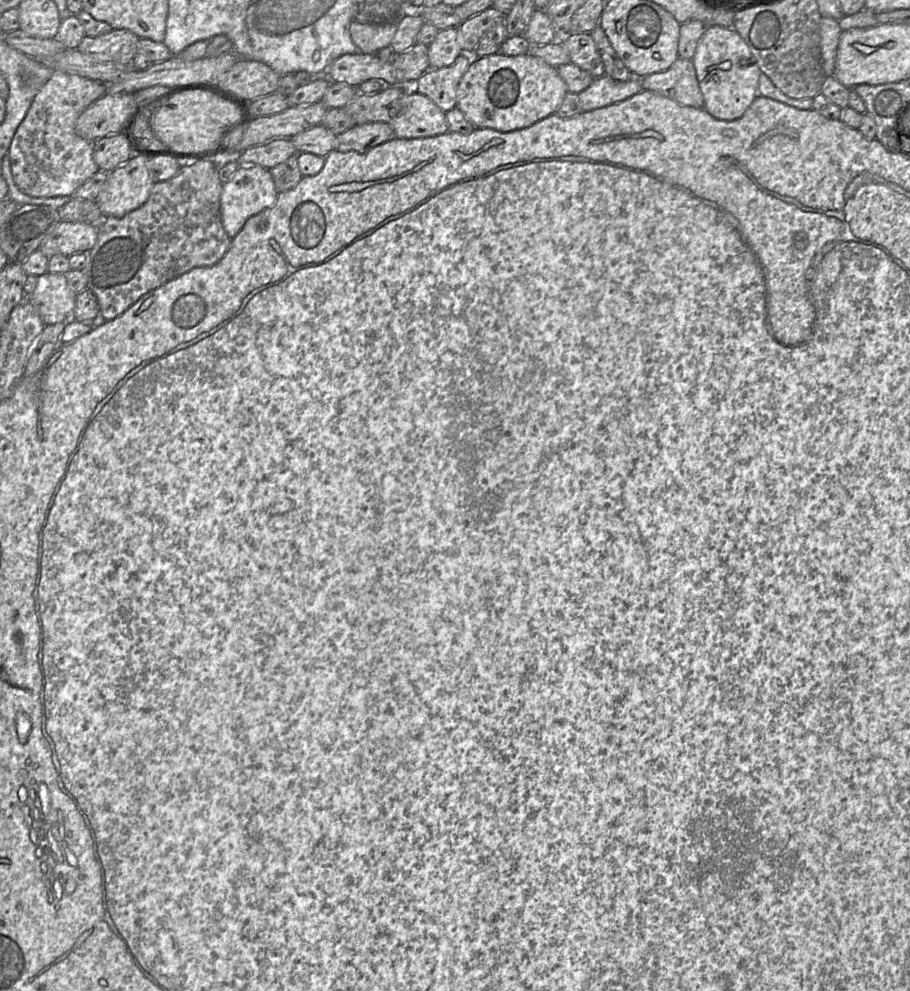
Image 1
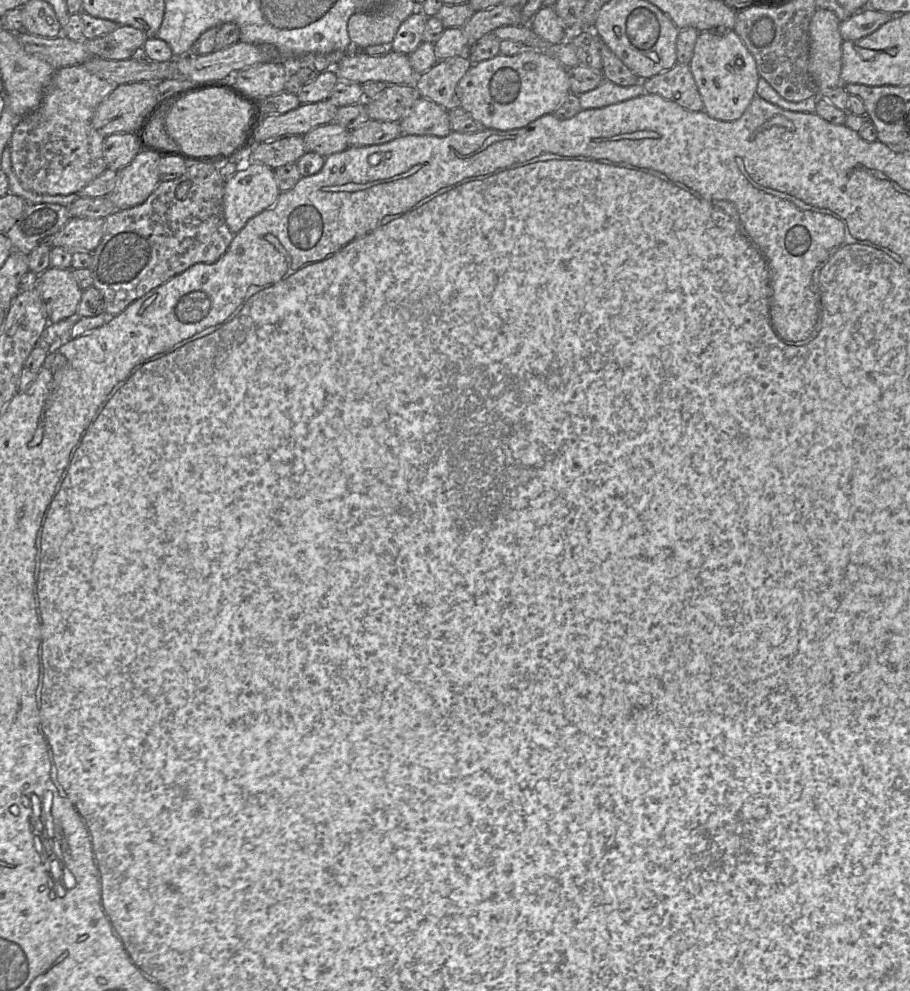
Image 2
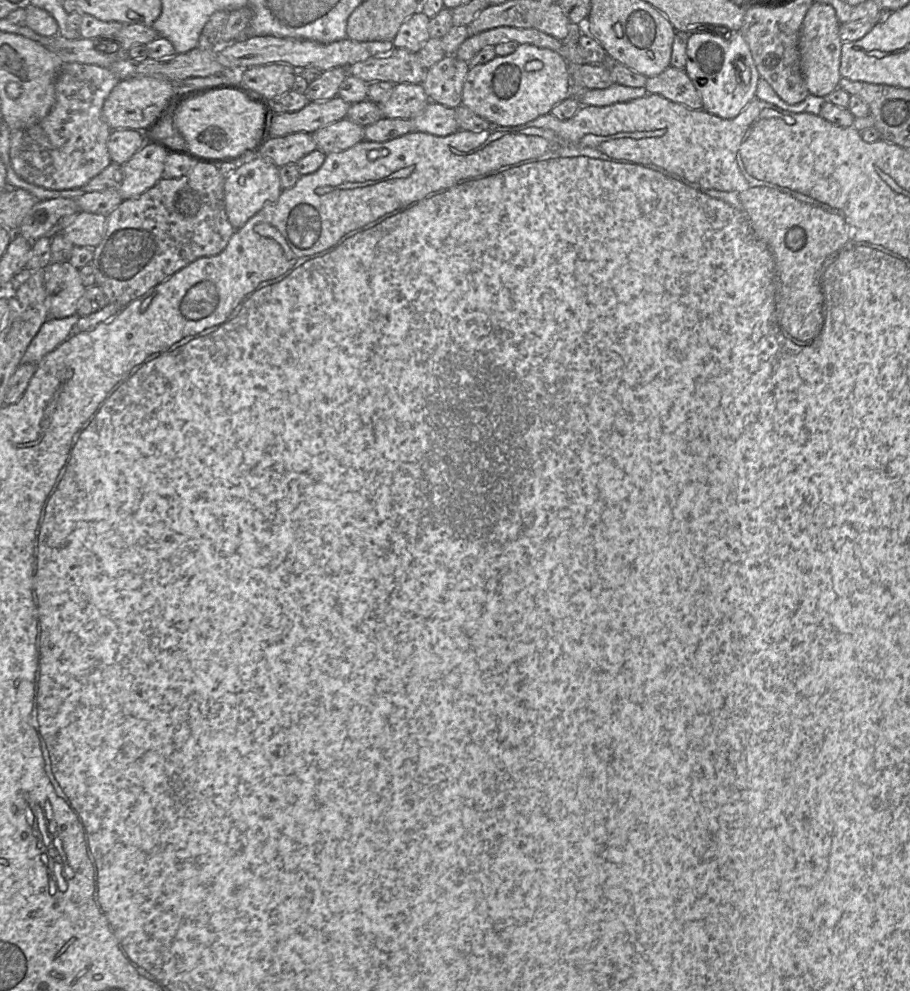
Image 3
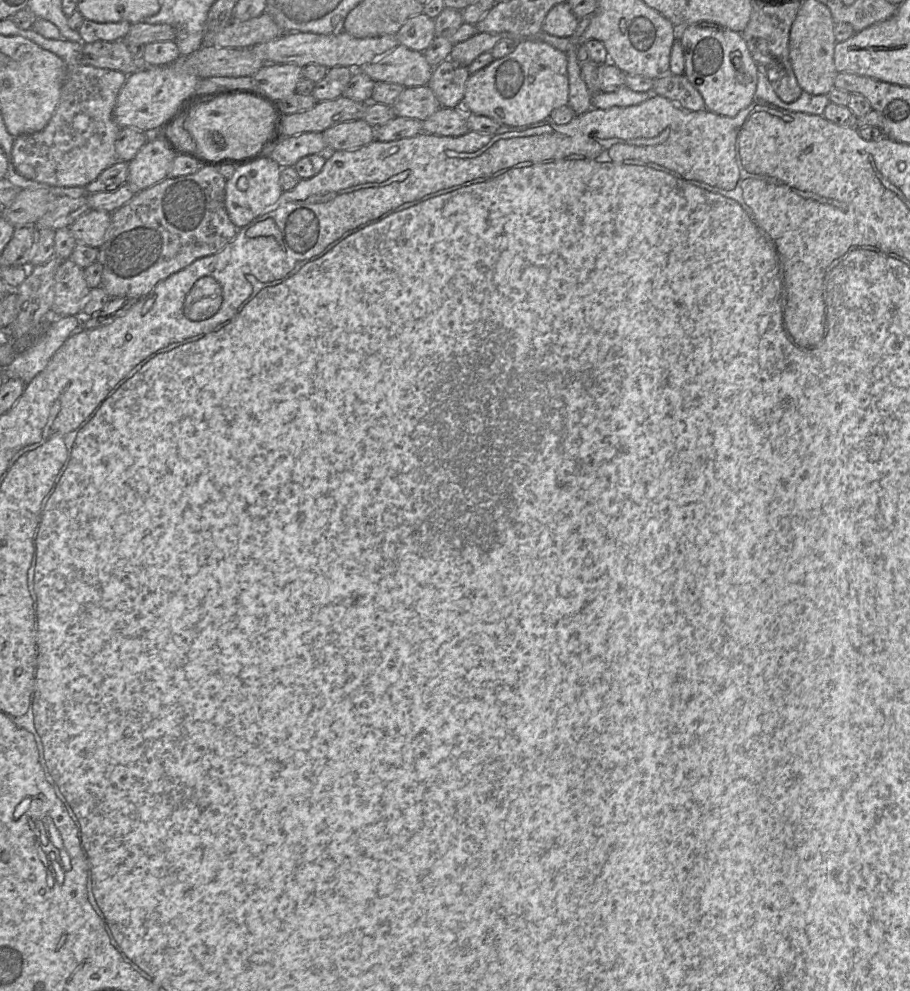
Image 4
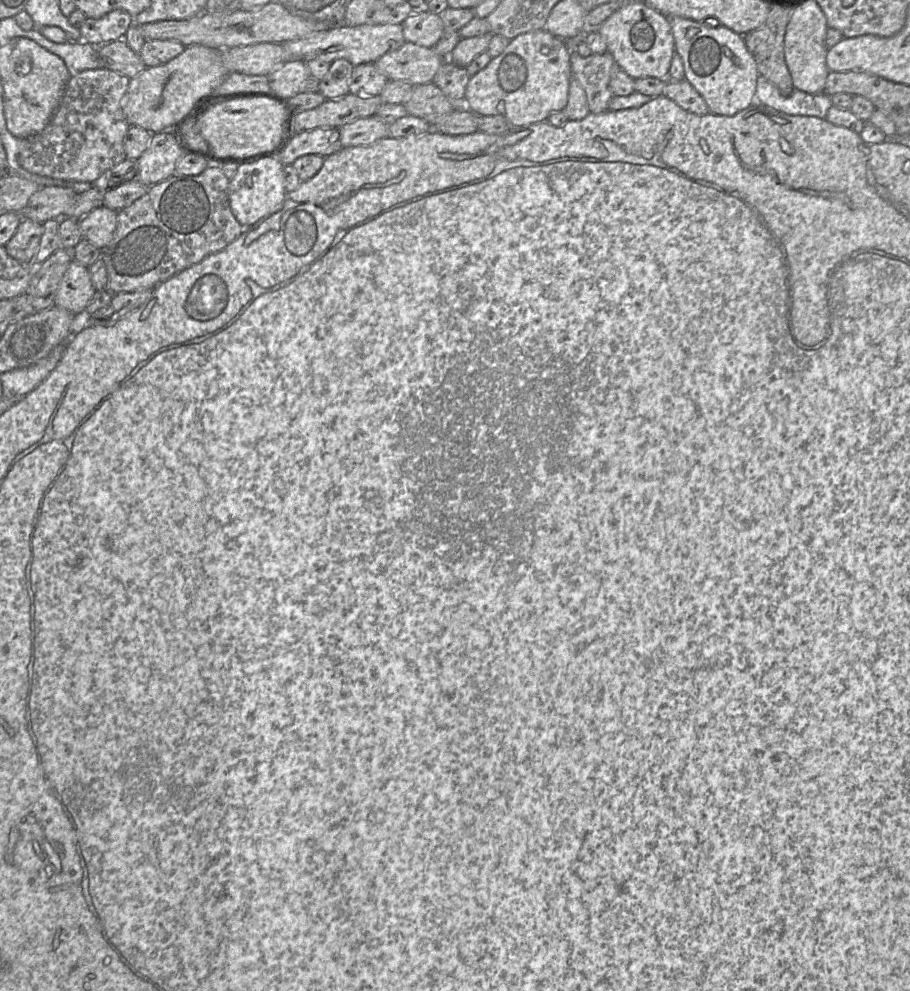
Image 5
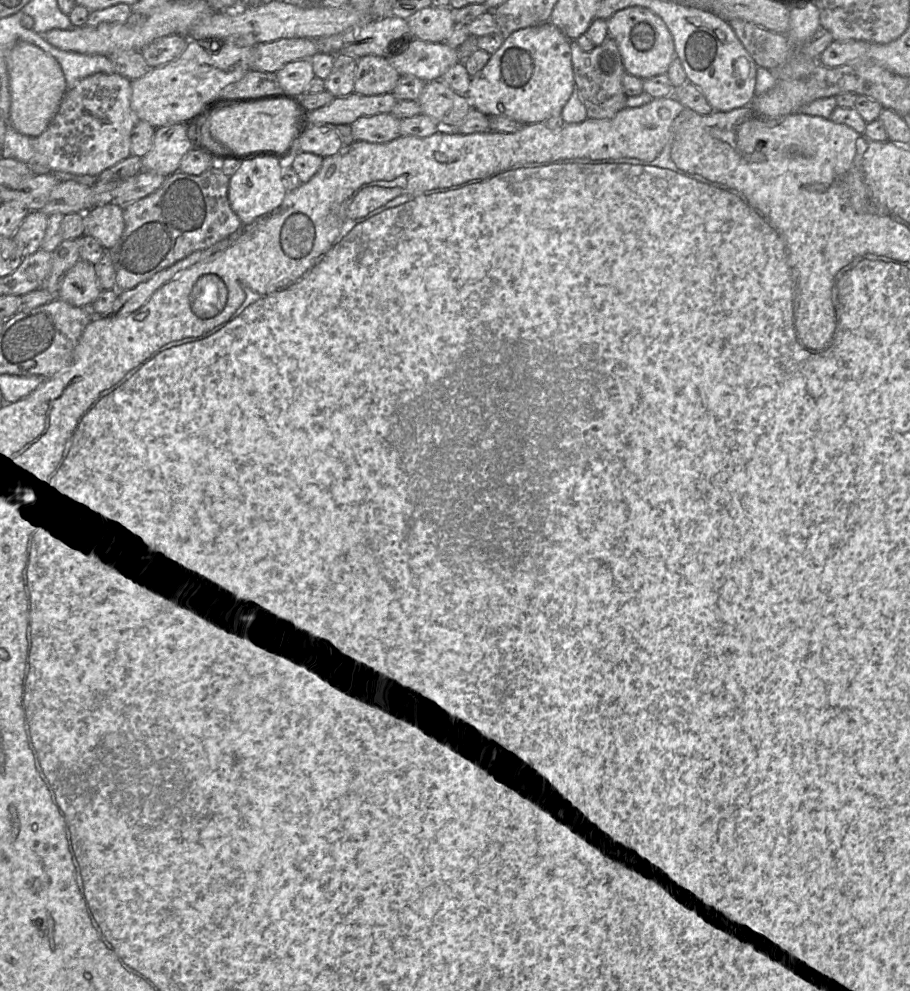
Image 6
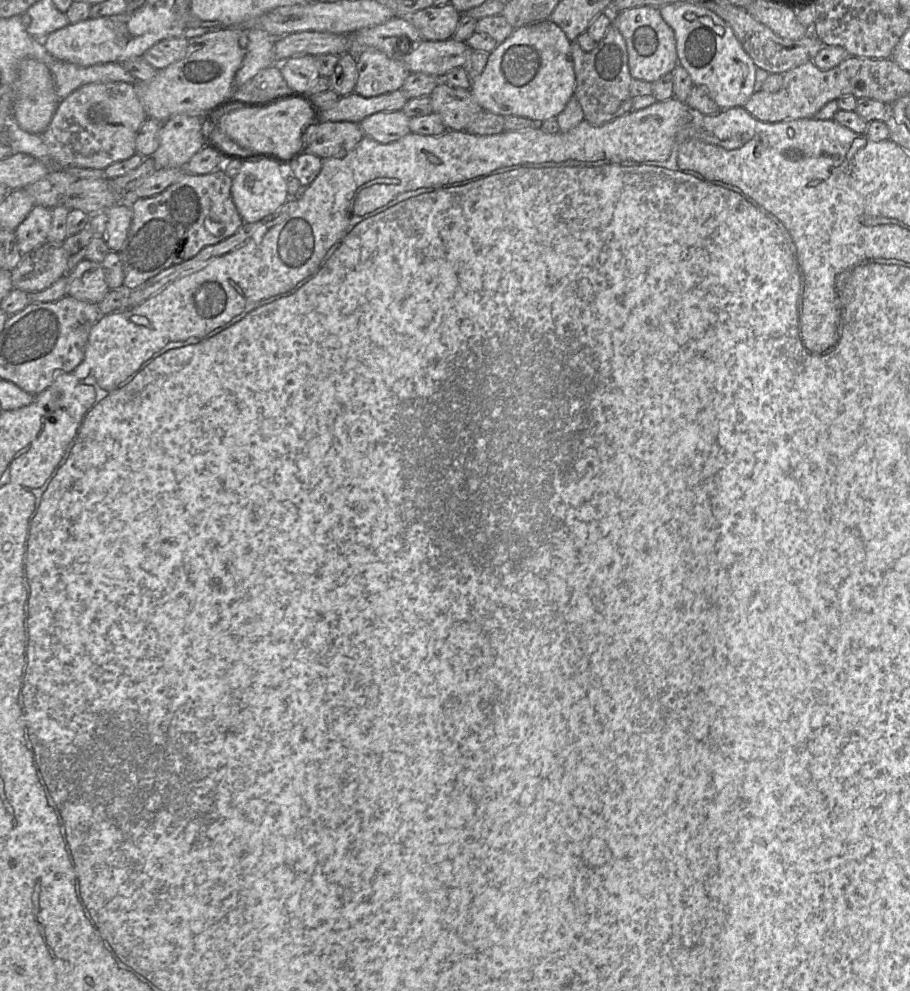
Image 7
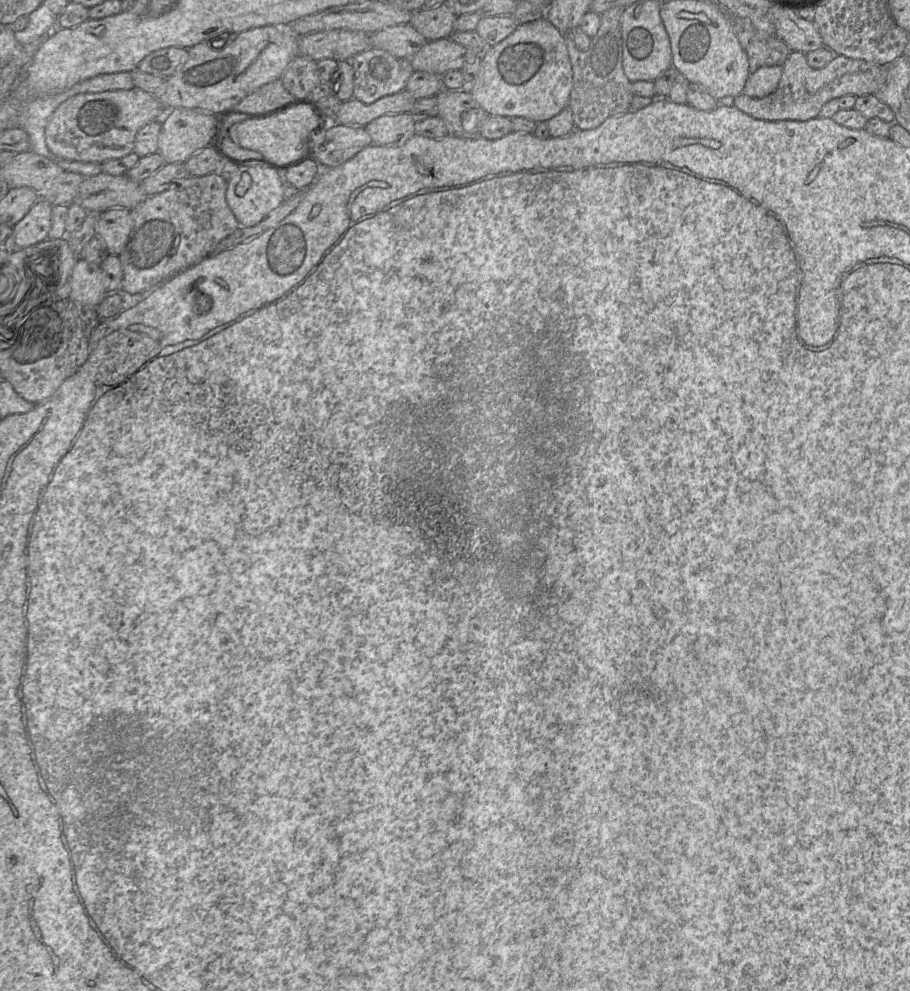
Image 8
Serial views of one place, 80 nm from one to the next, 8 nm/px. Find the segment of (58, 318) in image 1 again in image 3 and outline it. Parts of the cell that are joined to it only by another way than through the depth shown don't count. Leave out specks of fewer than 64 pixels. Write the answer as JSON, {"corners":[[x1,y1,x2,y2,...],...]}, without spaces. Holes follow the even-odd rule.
{"corners":[[52,261,44,269,44,286,49,317,65,318,77,314,87,289,79,269,69,261]]}

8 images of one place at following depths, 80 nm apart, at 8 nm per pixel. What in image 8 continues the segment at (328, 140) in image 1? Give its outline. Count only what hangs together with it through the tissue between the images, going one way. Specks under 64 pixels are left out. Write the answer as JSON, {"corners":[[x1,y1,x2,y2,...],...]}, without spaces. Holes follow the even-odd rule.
{"corners":[[410,113,386,114,380,116,364,128,379,146,400,146,415,135,416,121]]}

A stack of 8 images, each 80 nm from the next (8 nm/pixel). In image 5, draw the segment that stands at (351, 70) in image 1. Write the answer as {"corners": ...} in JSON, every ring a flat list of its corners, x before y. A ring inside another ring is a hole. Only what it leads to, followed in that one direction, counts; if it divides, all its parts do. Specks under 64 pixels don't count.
{"corners":[[405,41,400,48,387,52,374,64,377,70,384,74,388,80,422,85,433,81,445,60,433,48]]}

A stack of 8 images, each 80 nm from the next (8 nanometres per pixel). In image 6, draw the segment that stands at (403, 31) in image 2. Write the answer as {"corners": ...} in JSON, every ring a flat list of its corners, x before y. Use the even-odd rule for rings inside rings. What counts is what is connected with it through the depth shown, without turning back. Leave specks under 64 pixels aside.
{"corners":[[450,7,423,8,406,21,413,38,433,43,444,43,455,25]]}

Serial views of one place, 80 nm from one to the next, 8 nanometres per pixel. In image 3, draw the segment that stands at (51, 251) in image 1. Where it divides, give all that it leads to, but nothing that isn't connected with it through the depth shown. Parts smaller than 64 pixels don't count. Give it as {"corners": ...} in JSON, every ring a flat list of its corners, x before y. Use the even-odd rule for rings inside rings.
{"corners":[[80,211,62,230,62,234,74,245,96,248,106,233,107,217]]}

